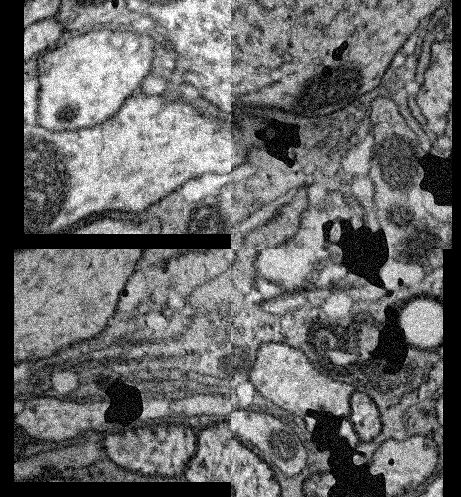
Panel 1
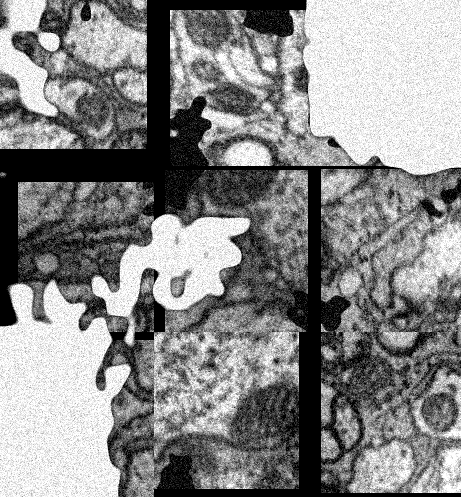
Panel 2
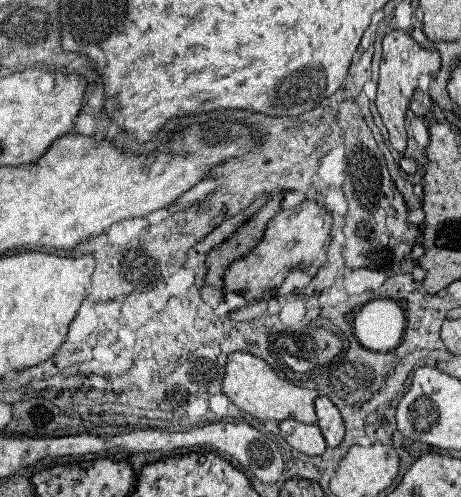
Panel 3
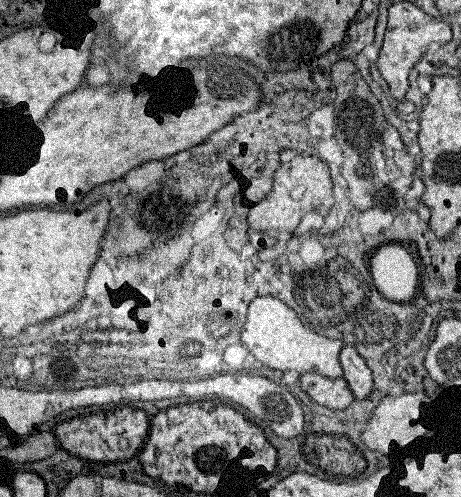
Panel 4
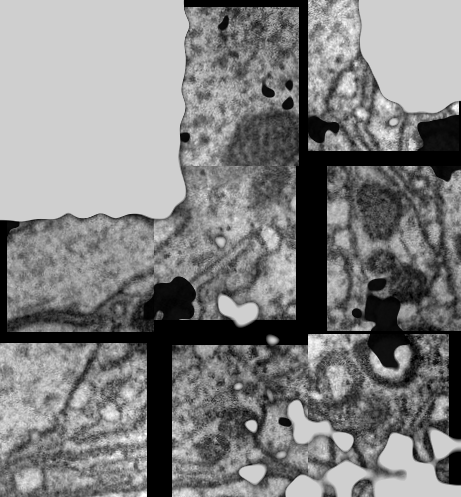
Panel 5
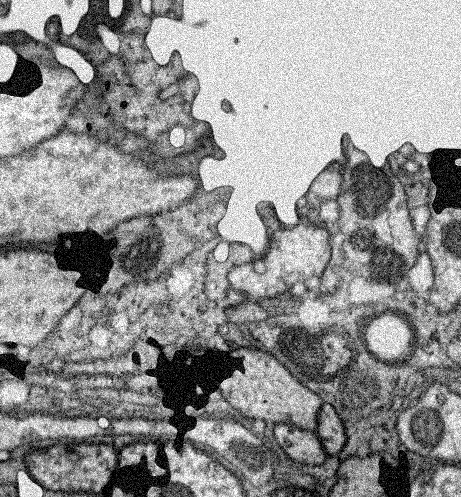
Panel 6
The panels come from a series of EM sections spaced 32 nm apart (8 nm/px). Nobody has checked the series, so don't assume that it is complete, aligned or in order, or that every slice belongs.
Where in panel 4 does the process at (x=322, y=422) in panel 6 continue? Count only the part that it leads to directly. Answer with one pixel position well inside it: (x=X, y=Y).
(x=357, y=373)

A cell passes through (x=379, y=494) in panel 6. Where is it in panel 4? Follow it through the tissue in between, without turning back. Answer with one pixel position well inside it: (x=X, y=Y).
(x=399, y=423)

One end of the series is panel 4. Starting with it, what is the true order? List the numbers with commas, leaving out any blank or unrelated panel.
4, 3, 1, 2, 5, 6

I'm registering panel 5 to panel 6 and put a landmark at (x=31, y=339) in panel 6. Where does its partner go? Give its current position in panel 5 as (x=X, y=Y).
(x=40, y=422)

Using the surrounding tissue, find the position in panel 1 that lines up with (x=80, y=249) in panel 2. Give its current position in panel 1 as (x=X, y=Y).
(x=110, y=366)

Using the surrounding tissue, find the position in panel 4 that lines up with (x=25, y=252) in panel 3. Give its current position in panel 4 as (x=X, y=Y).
(x=26, y=212)

